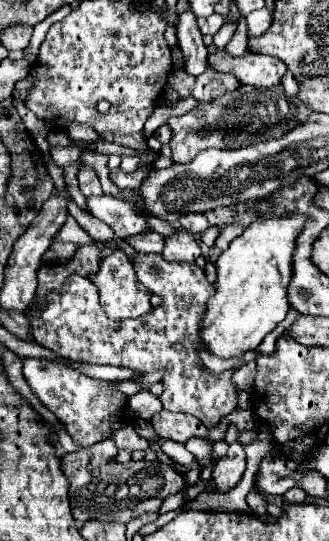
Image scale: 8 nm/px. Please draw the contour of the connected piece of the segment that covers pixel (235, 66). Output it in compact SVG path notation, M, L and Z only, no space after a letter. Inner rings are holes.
M226 51L212 53L208 57L210 65L222 73L234 73L242 83L250 83L254 87L274 87L280 85L286 65L278 61L278 57L246 53L244 57L232 59Z

